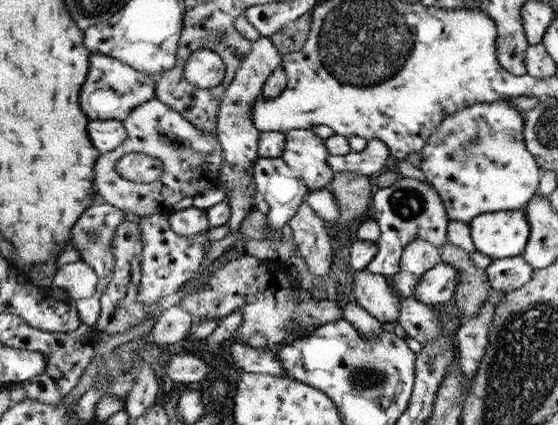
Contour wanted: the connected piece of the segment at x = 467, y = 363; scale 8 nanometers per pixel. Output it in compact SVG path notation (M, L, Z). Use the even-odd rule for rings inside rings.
M492 290L488 302L481 308L481 316L461 322L457 332L457 348L460 354L461 372L471 383L479 368L480 360L488 347L488 334L495 317L497 303L505 299L505 291Z

